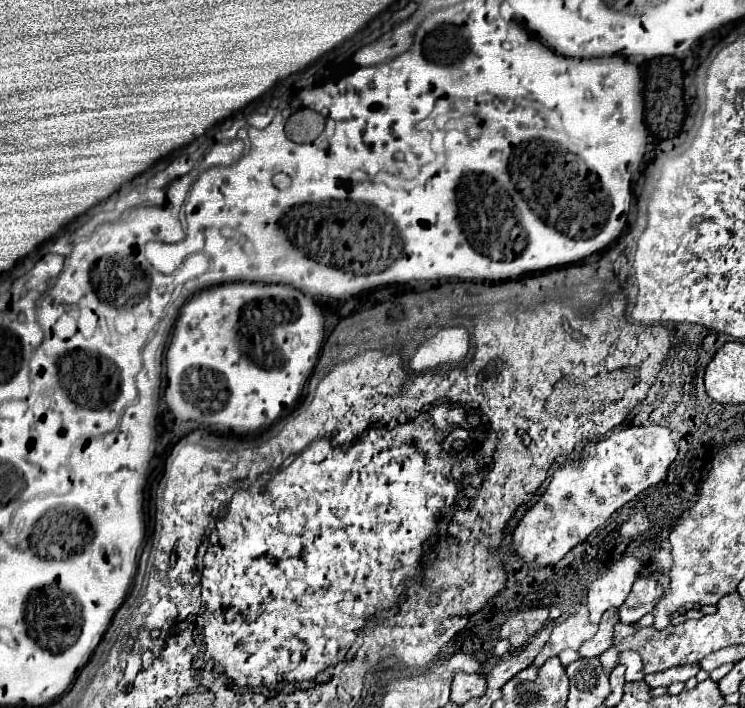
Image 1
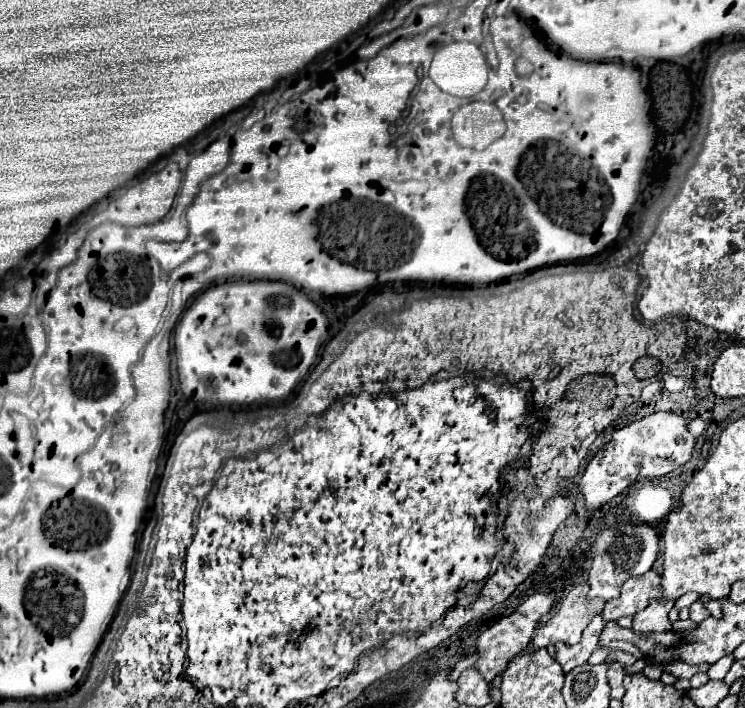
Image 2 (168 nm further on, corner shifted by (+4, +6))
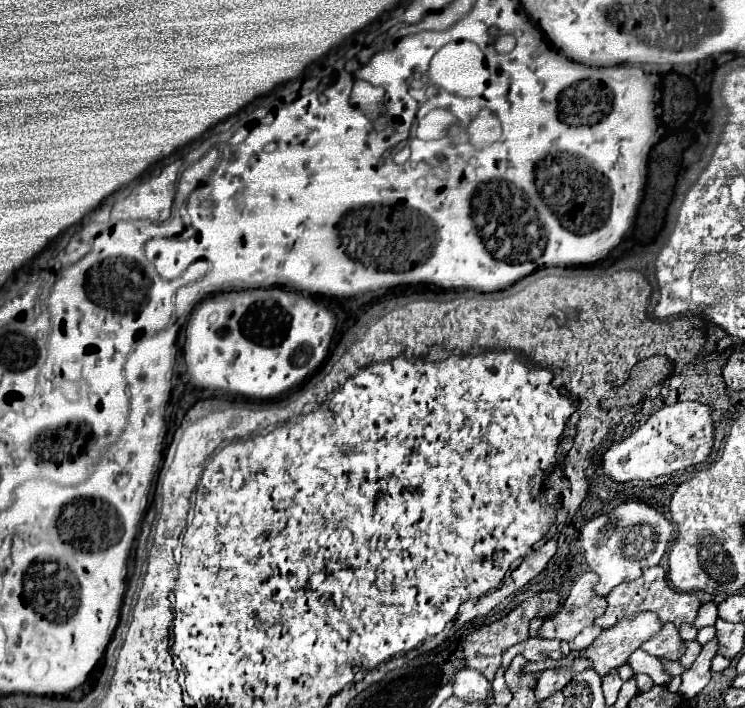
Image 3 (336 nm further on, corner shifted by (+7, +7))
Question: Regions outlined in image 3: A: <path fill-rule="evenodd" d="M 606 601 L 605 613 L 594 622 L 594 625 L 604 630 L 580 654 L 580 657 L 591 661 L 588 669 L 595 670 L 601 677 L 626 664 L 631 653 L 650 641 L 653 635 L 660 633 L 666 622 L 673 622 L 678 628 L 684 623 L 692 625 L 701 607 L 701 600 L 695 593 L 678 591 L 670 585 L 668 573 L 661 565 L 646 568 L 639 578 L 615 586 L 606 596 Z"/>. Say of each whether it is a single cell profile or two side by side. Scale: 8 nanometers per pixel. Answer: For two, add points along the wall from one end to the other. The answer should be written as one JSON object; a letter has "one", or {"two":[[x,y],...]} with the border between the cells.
{"A":{"two":[[662,624],[652,610],[645,610],[627,614],[604,629]]}}

